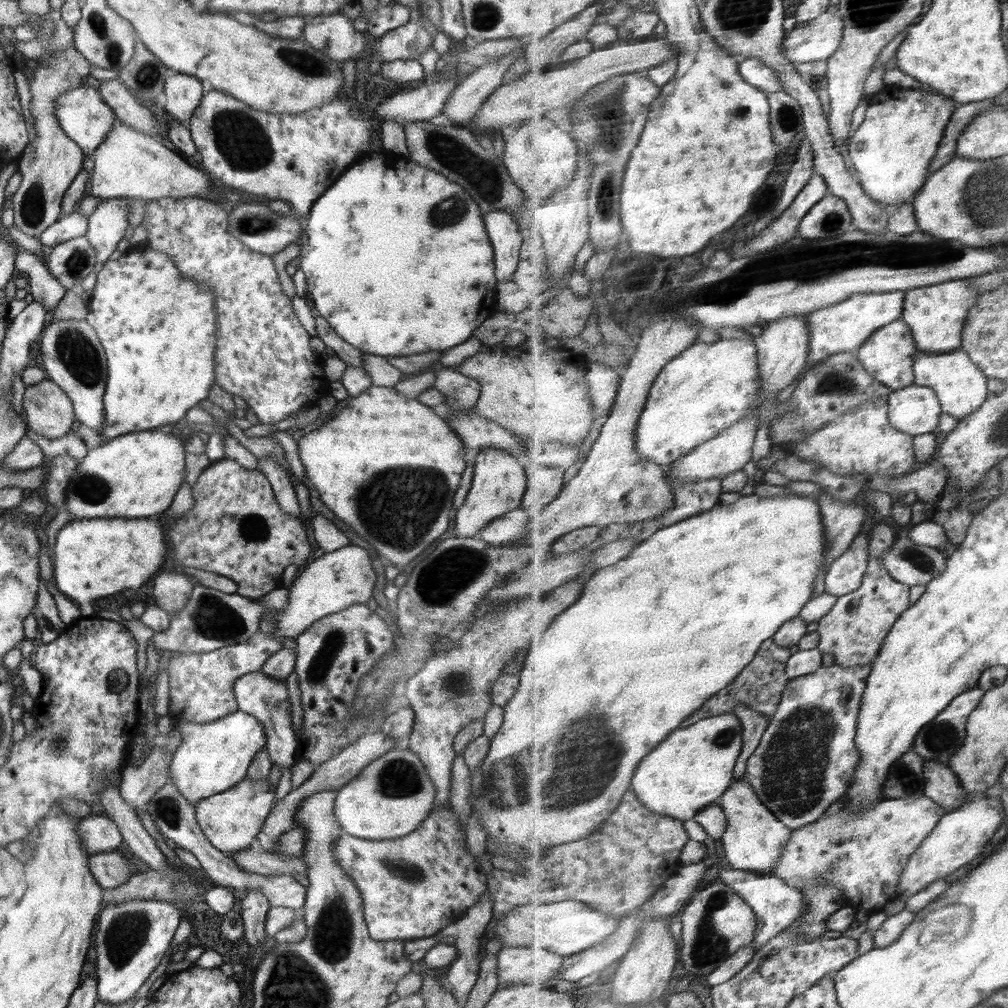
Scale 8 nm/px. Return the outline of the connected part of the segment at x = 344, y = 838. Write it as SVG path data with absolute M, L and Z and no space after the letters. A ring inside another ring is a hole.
M446 804L432 810L416 830L400 838L368 840L350 836L344 829L340 829L332 847L332 854L362 896L363 916L370 938L376 941L396 939L404 942L434 937L469 910L477 902L478 896L483 899L487 897L486 870L466 850L464 828L458 824L458 816L452 812L451 805Z

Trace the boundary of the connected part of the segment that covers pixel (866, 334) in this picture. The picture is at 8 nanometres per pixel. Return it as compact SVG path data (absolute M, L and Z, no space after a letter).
M907 291L864 292L854 294L836 306L810 313L808 322L812 334L812 351L808 364L813 367L833 355L858 351L878 330L903 318L906 301Z

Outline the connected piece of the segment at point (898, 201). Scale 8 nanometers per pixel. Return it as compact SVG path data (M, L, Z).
M885 84L874 98L878 98L878 103L867 109L866 119L854 134L847 154L857 170L857 178L872 198L886 208L901 207L915 202L927 184L930 166L939 154L948 124L958 108L952 96L938 94L932 88L915 90Z

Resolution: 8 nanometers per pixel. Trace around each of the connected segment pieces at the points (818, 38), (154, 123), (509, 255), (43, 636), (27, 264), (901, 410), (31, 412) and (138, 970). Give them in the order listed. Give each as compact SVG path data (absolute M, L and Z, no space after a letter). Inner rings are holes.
M840 9L797 25L784 42L787 56L797 64L830 60L842 46L846 26L845 15Z
M117 79L102 80L97 92L102 100L112 108L116 119L134 129L159 138L159 122L150 110L140 106L136 97L132 96L124 84Z
M492 210L483 215L483 222L494 250L497 282L512 280L520 258L520 247L523 241L519 234L518 224L514 222L510 210Z
M44 582L38 586L36 606L33 612L36 615L37 629L40 630L40 640L44 643L52 642L67 630L58 615L54 597L48 592Z
M13 238L6 242L14 243L16 246L16 275L24 274L27 276L33 300L40 302L50 317L60 299L64 297L66 288L50 274L44 258L39 258L24 250L18 243L14 242Z
M914 384L893 391L890 404L892 426L915 437L933 433L943 422L943 403L932 387Z
M50 379L27 386L22 400L28 432L42 443L71 431L76 419L70 398Z
M130 900L102 910L96 919L97 994L110 1006L130 1002L160 964L182 920L180 908L166 901Z

